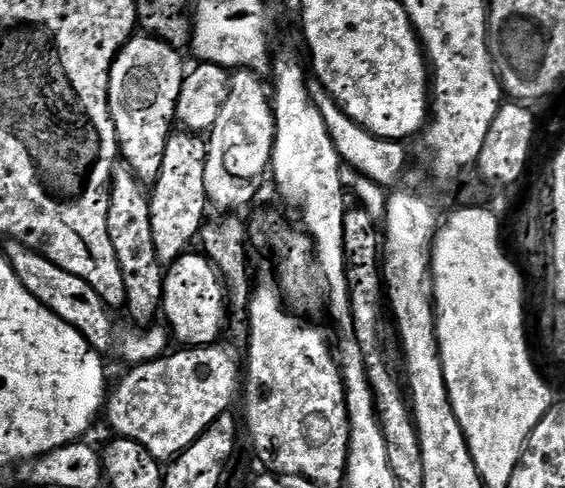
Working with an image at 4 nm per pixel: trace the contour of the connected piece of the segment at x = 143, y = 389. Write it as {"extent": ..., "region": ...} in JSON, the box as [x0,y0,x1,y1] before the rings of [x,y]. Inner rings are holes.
{"extent":[104,345,240,464],"region":[[[229,345],[176,350],[151,362],[131,365],[104,403],[104,422],[106,418],[115,430],[113,433],[119,438],[136,440],[163,464],[188,449],[217,417],[233,407],[234,397],[240,394],[240,362],[238,366],[235,351]]]}

